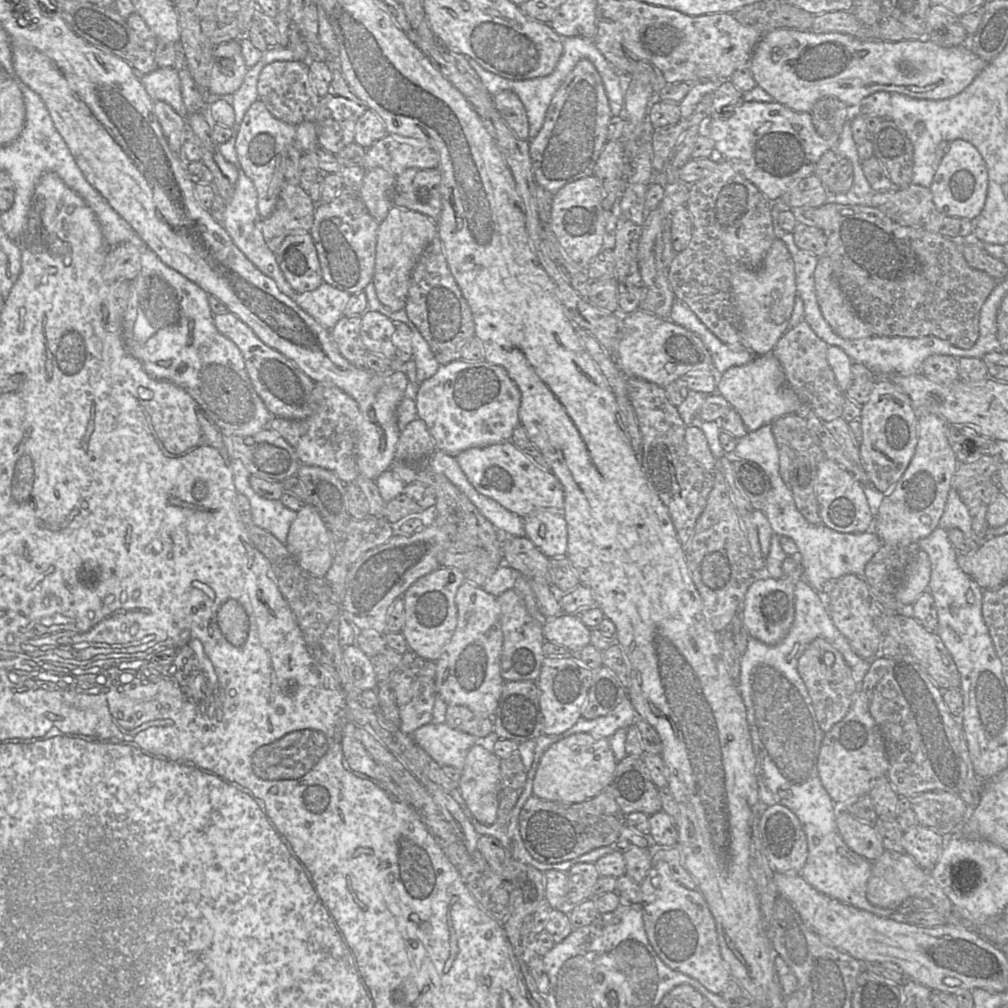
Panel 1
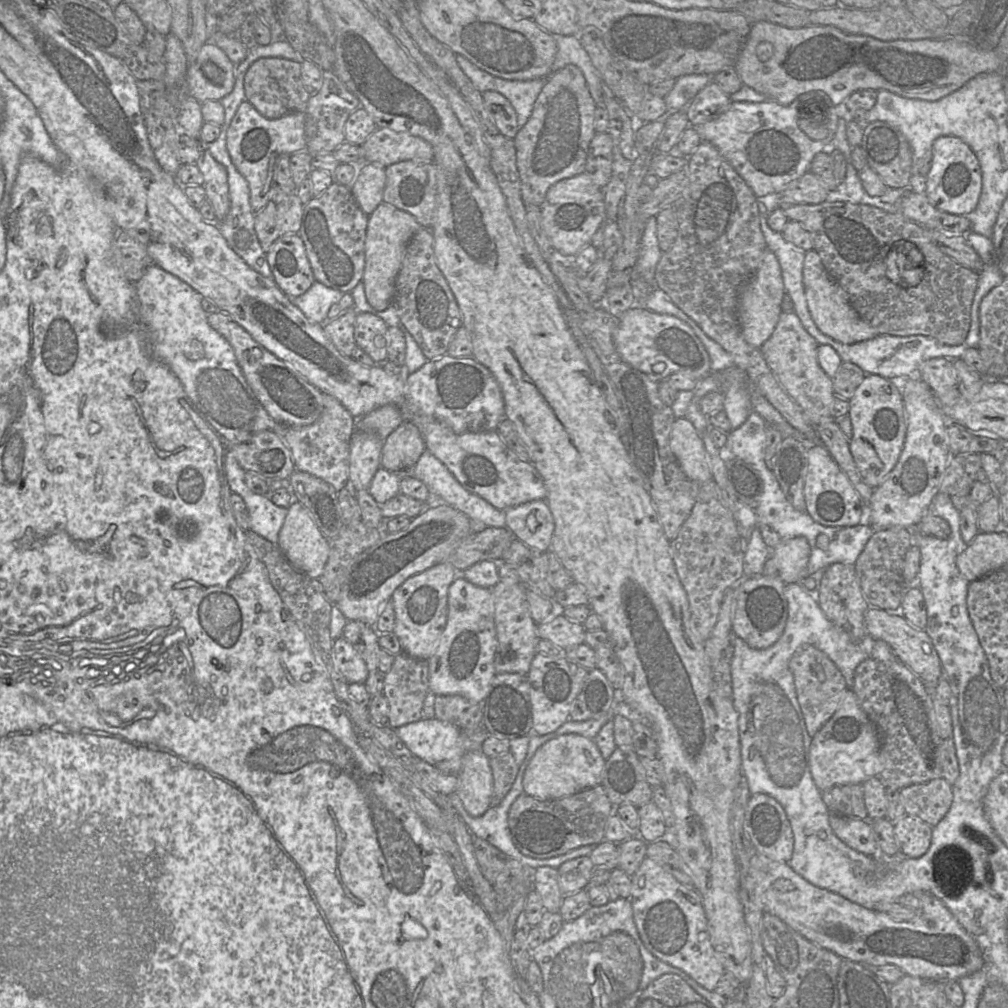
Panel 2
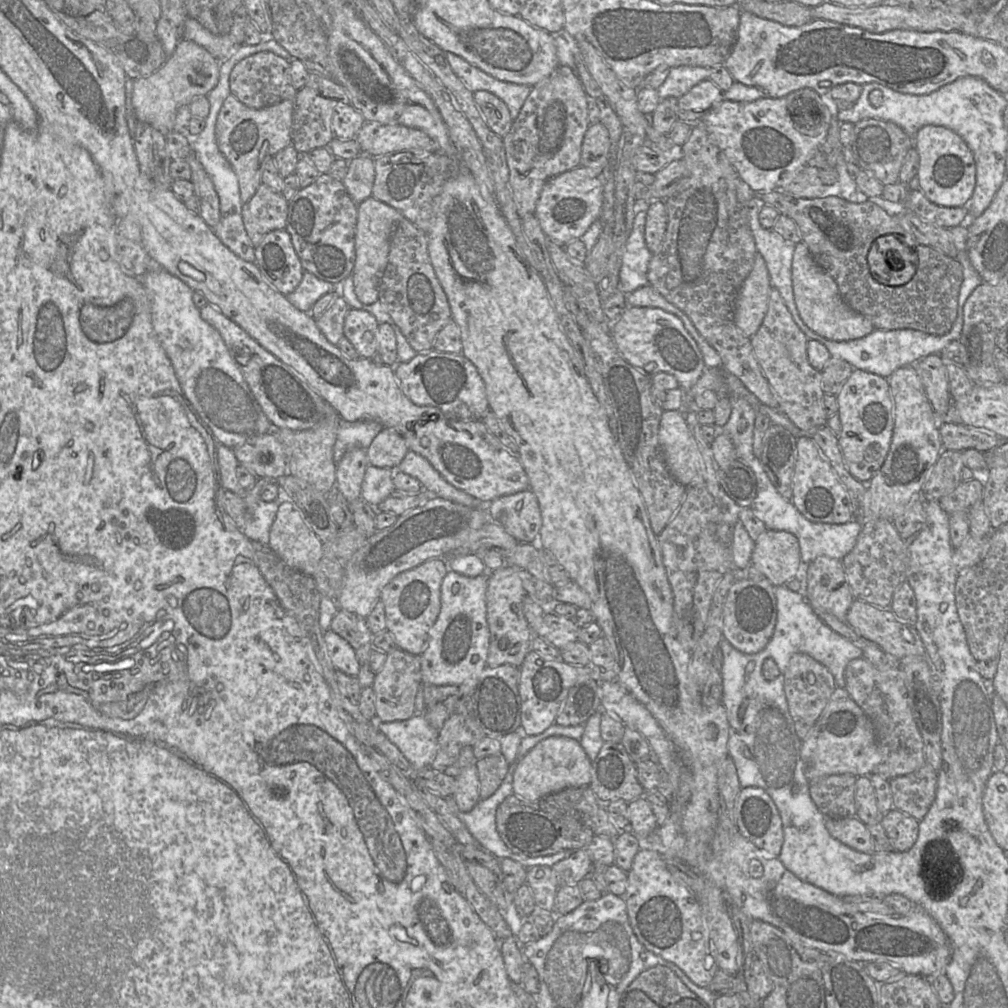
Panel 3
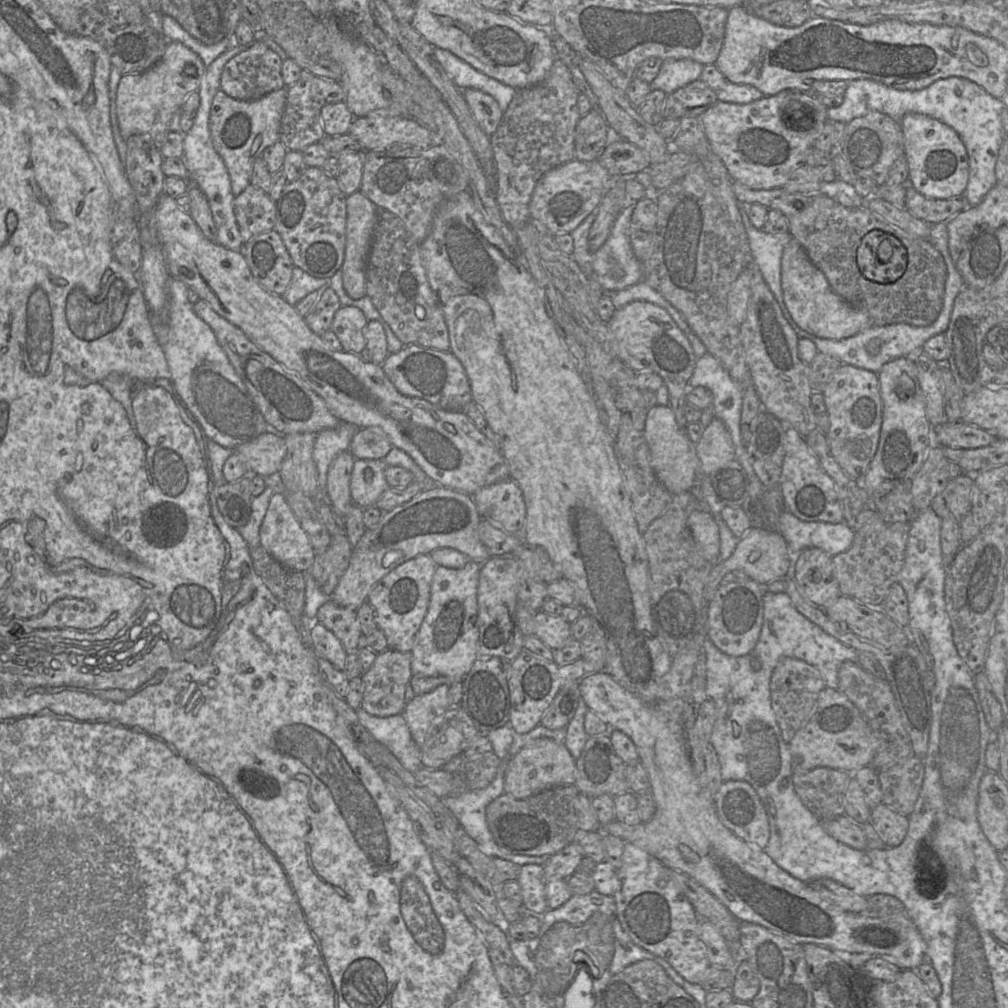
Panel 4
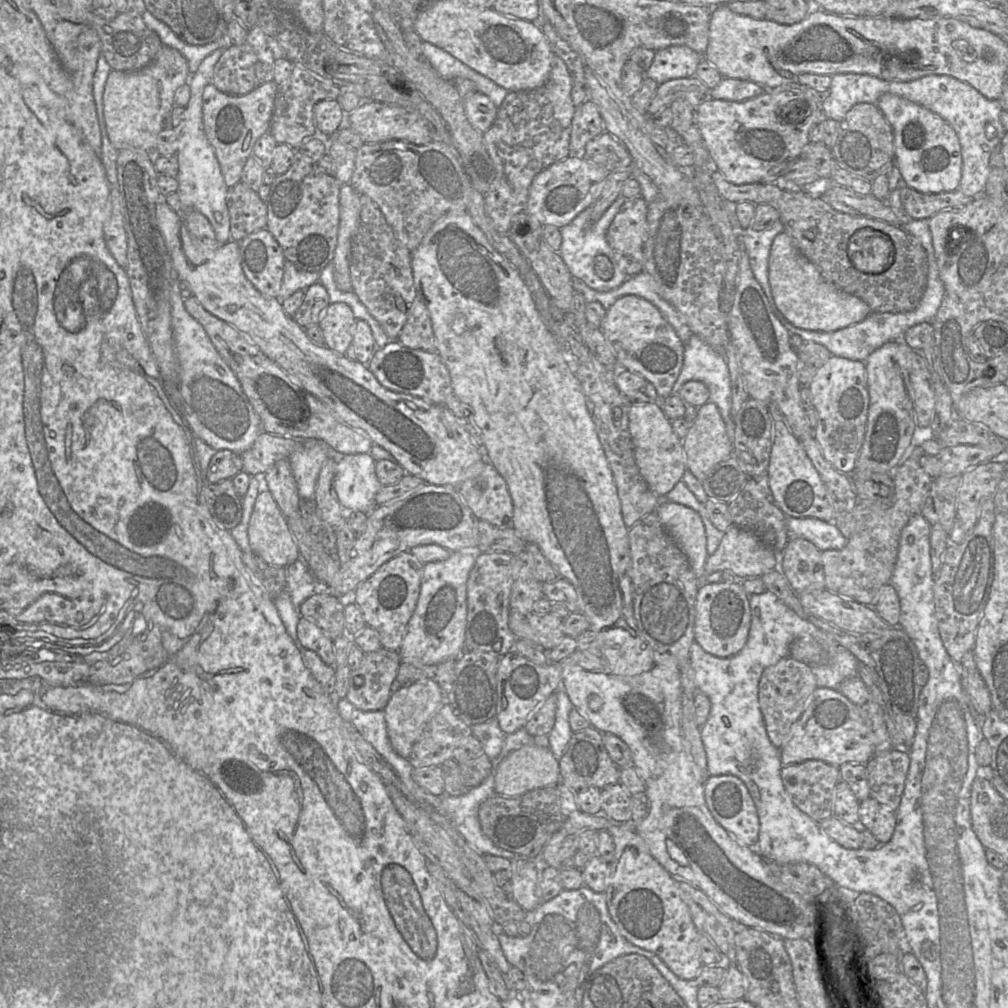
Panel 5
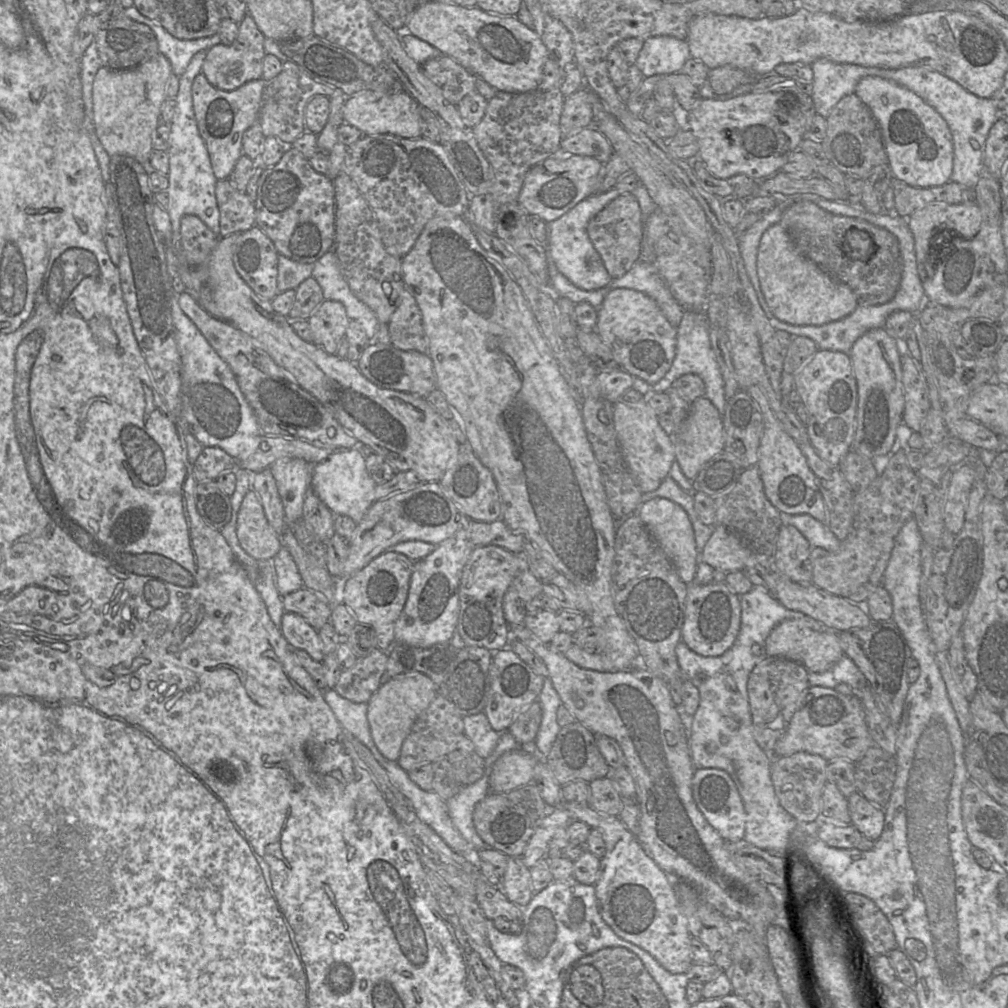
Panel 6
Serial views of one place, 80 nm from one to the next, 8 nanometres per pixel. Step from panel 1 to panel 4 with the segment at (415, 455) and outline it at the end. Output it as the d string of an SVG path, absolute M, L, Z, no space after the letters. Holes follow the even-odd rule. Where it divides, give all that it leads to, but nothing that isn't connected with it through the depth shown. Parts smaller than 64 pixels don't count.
M362 428L354 435L348 451L356 459L383 459L393 448L381 428Z

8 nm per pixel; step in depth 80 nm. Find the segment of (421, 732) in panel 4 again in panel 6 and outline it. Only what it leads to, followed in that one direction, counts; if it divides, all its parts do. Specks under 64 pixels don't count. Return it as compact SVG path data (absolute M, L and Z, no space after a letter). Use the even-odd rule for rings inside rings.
M410 672L382 683L367 703L367 719L374 744L386 759L397 761L401 746L414 722L434 700L438 688L427 676Z

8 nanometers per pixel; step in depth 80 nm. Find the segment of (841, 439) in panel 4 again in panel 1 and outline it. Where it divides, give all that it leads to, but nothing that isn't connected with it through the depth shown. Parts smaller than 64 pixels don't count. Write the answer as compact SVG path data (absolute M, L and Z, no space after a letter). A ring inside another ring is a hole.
M878 380L868 401L861 406L862 440L858 446L862 467L869 484L884 495L889 494L908 467L917 445L916 410L907 395L888 380Z

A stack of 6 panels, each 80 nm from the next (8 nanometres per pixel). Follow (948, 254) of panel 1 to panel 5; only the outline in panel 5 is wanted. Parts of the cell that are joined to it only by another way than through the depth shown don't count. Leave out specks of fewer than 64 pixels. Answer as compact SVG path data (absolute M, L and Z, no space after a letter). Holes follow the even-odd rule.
M718 170L712 173L712 180L726 201L748 201L754 204L769 204L776 208L785 232L792 238L801 254L817 266L827 282L861 299L869 306L871 312L903 313L912 311L919 305L927 284L927 253L902 227L868 216L839 212L820 196L812 196L804 191L783 190L773 183L734 184L727 181Z

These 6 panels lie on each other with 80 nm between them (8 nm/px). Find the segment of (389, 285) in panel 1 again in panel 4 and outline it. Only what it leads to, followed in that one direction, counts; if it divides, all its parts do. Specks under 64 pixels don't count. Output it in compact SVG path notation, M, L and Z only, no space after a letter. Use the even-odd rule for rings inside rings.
M360 191L354 192L350 195L347 196L346 199L346 208L347 208L347 222L346 222L346 248L345 248L345 256L344 256L344 261L343 265L340 269L341 277L342 277L342 283L343 283L343 288L346 291L346 293L351 296L353 299L361 299L366 296L366 264L367 264L367 256L370 250L371 246L371 240L372 240L372 234L374 227L377 223L378 219L378 210L383 210L378 208L371 200L369 200L364 194L362 194Z

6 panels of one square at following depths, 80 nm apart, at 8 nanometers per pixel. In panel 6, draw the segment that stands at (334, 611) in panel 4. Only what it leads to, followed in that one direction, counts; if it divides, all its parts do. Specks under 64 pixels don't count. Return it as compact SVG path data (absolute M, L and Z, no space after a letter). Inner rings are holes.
M307 588L298 589L282 599L285 611L303 617L317 631L327 623L333 604Z

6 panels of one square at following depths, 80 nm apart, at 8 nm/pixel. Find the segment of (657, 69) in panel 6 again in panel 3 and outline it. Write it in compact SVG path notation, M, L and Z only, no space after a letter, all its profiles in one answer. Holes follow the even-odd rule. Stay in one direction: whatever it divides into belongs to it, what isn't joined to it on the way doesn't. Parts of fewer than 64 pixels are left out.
M678 66L670 68L663 84L657 89L661 99L680 98L703 80L709 80L710 68Z

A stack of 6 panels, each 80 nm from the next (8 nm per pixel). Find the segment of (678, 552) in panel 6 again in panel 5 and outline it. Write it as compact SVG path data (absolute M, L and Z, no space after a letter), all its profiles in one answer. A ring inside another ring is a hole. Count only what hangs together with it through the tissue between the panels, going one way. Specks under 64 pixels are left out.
M663 500L654 513L688 558L694 574L701 578L709 556L701 516L692 508L669 500Z

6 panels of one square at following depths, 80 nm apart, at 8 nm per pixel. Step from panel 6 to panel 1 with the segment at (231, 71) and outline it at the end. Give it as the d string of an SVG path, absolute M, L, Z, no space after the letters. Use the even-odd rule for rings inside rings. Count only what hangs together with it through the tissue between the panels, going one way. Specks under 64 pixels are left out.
M274 61L264 65L258 76L258 100L277 119L298 125L314 122L317 116L320 96L316 93L309 77L308 65L301 61Z

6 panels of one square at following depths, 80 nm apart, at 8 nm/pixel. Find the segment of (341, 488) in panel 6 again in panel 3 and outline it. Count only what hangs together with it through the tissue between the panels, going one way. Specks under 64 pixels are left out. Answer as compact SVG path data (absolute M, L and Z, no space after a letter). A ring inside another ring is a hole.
M369 465L361 487L361 499L377 507L395 490L393 475L396 472L399 471Z

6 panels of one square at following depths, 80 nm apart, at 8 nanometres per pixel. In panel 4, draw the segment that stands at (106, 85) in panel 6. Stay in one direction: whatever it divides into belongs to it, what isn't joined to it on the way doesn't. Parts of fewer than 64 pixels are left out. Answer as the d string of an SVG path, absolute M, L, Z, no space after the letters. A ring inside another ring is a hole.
M173 41L168 42L163 56L153 67L141 73L122 75L113 104L123 140L147 134L160 146L170 131L174 113L182 110L190 93L198 91L206 67L197 53L181 42Z

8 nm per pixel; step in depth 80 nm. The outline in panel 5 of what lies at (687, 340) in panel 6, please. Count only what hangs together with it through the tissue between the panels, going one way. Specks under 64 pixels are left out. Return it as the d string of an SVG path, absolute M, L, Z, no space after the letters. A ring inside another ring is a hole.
M692 334L690 339L684 344L685 350L683 365L677 381L674 384L672 394L676 395L680 387L687 381L696 380L703 382L709 390L709 401L717 406L719 413L725 422L729 438L732 442L734 424L732 420L731 407L731 380L726 359L721 353L712 348L697 335Z

